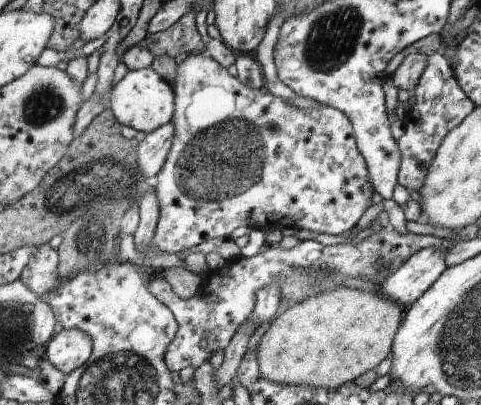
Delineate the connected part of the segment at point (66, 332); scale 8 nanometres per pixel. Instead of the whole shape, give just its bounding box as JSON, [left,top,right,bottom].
[46,326,93,375]

